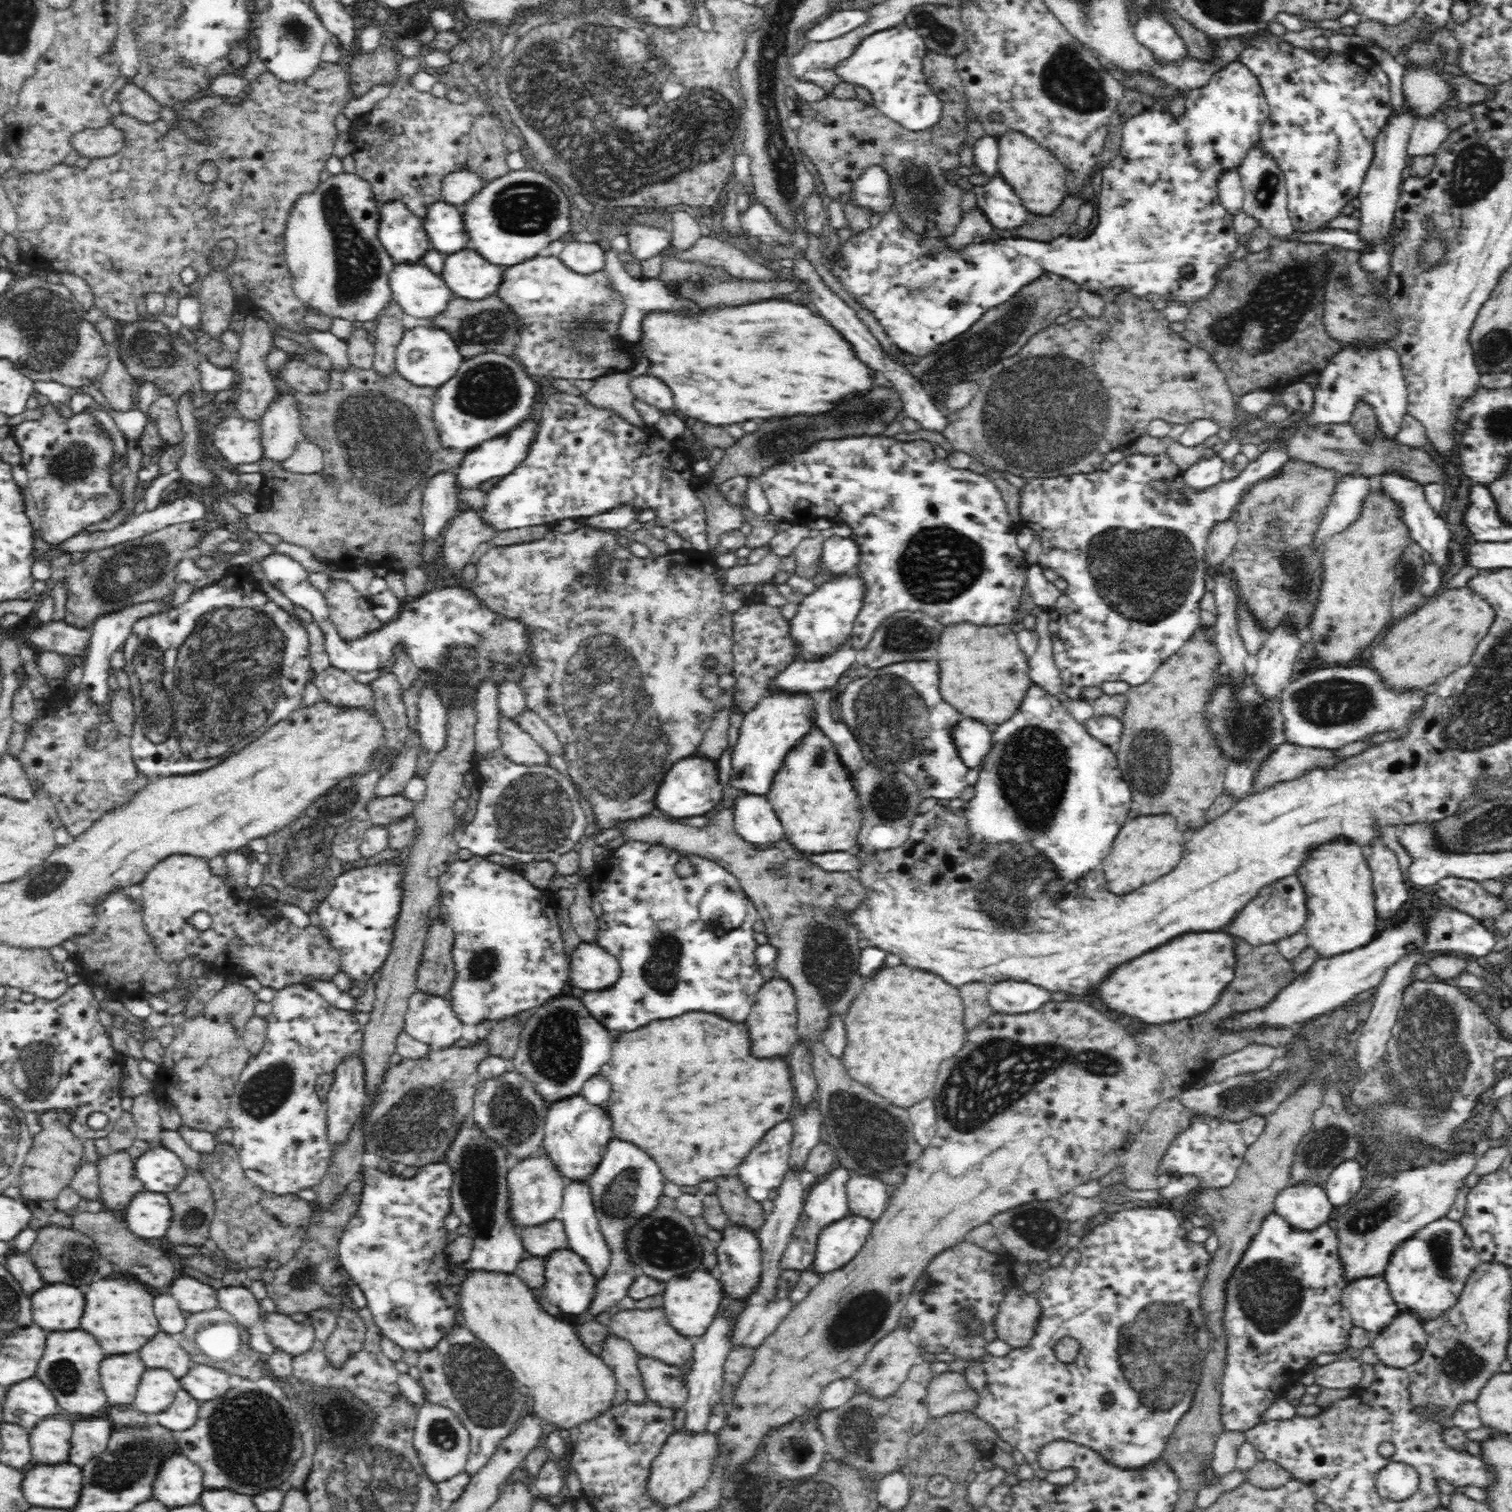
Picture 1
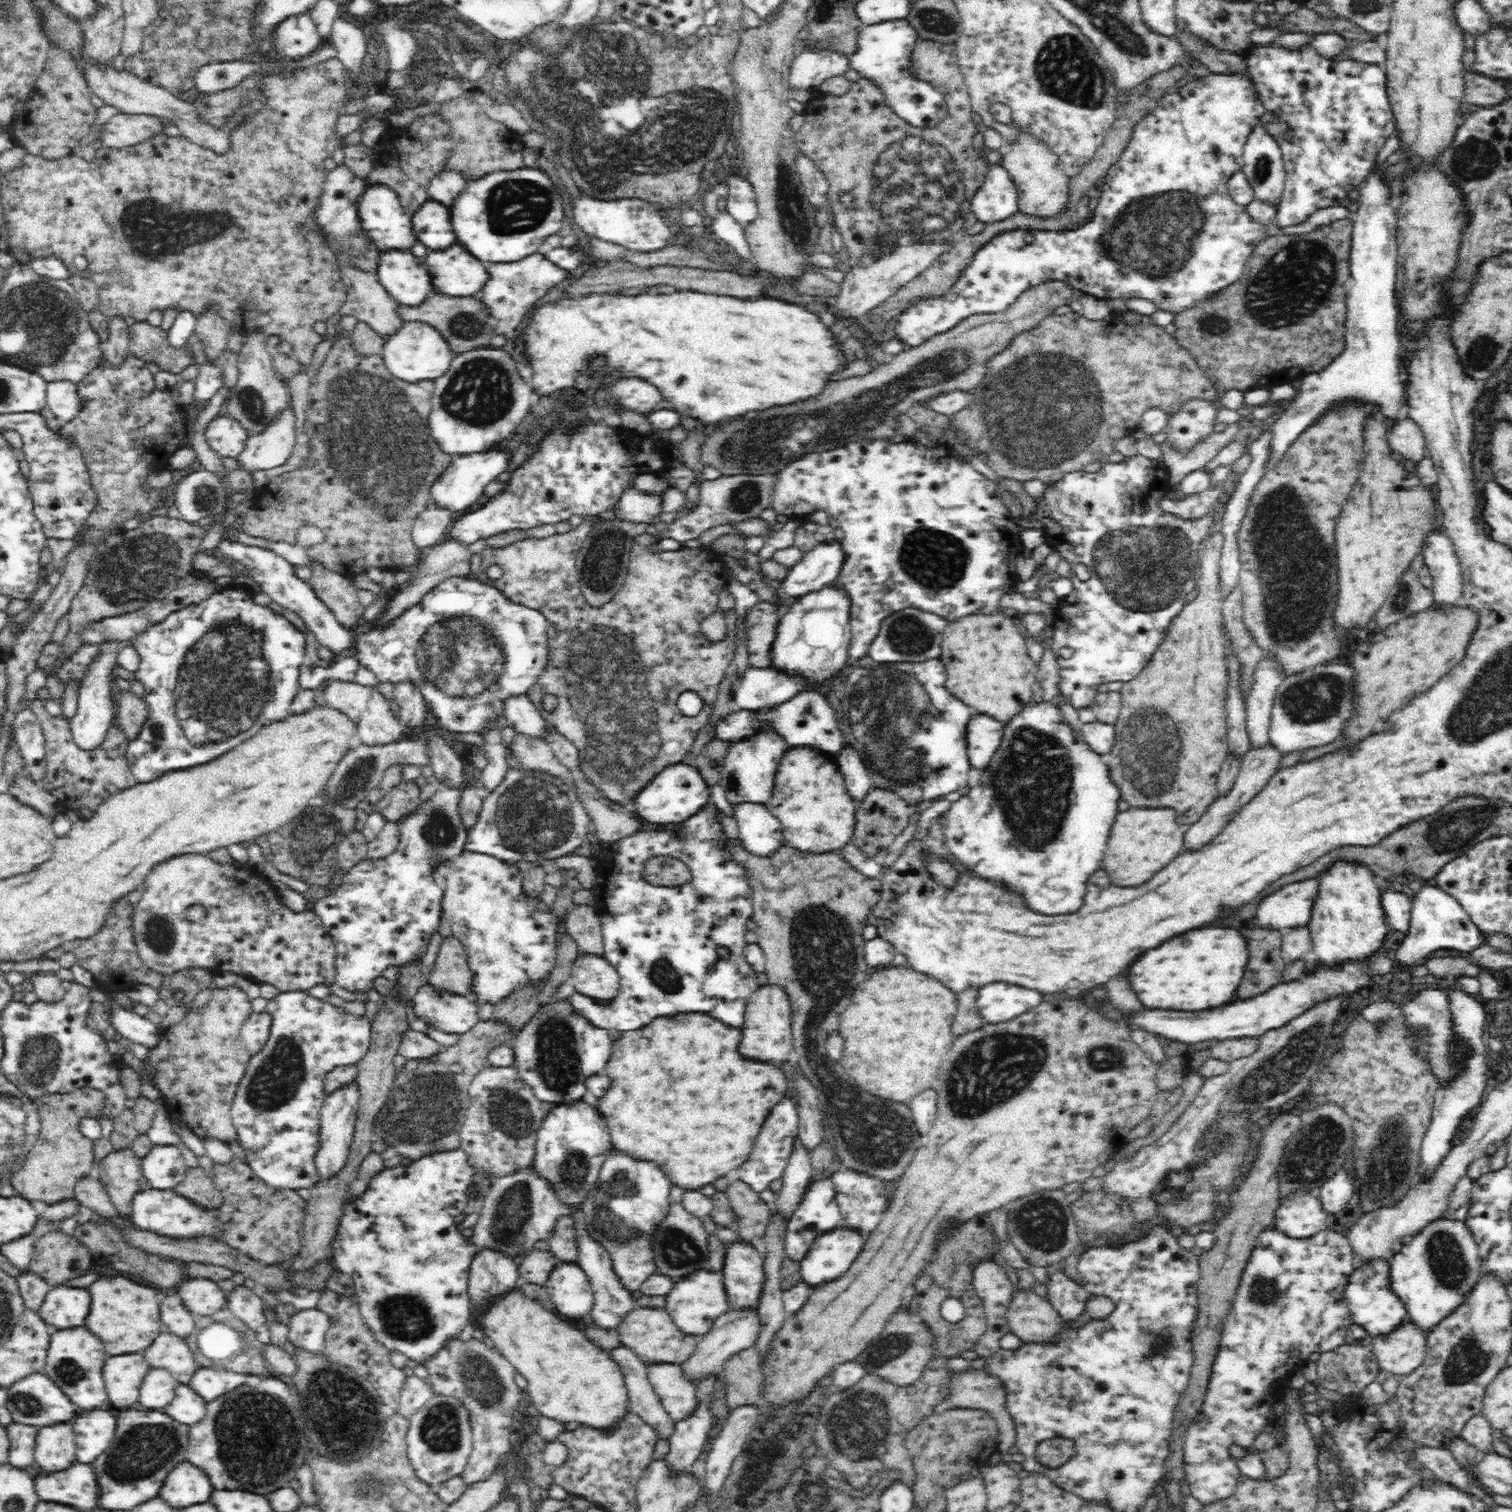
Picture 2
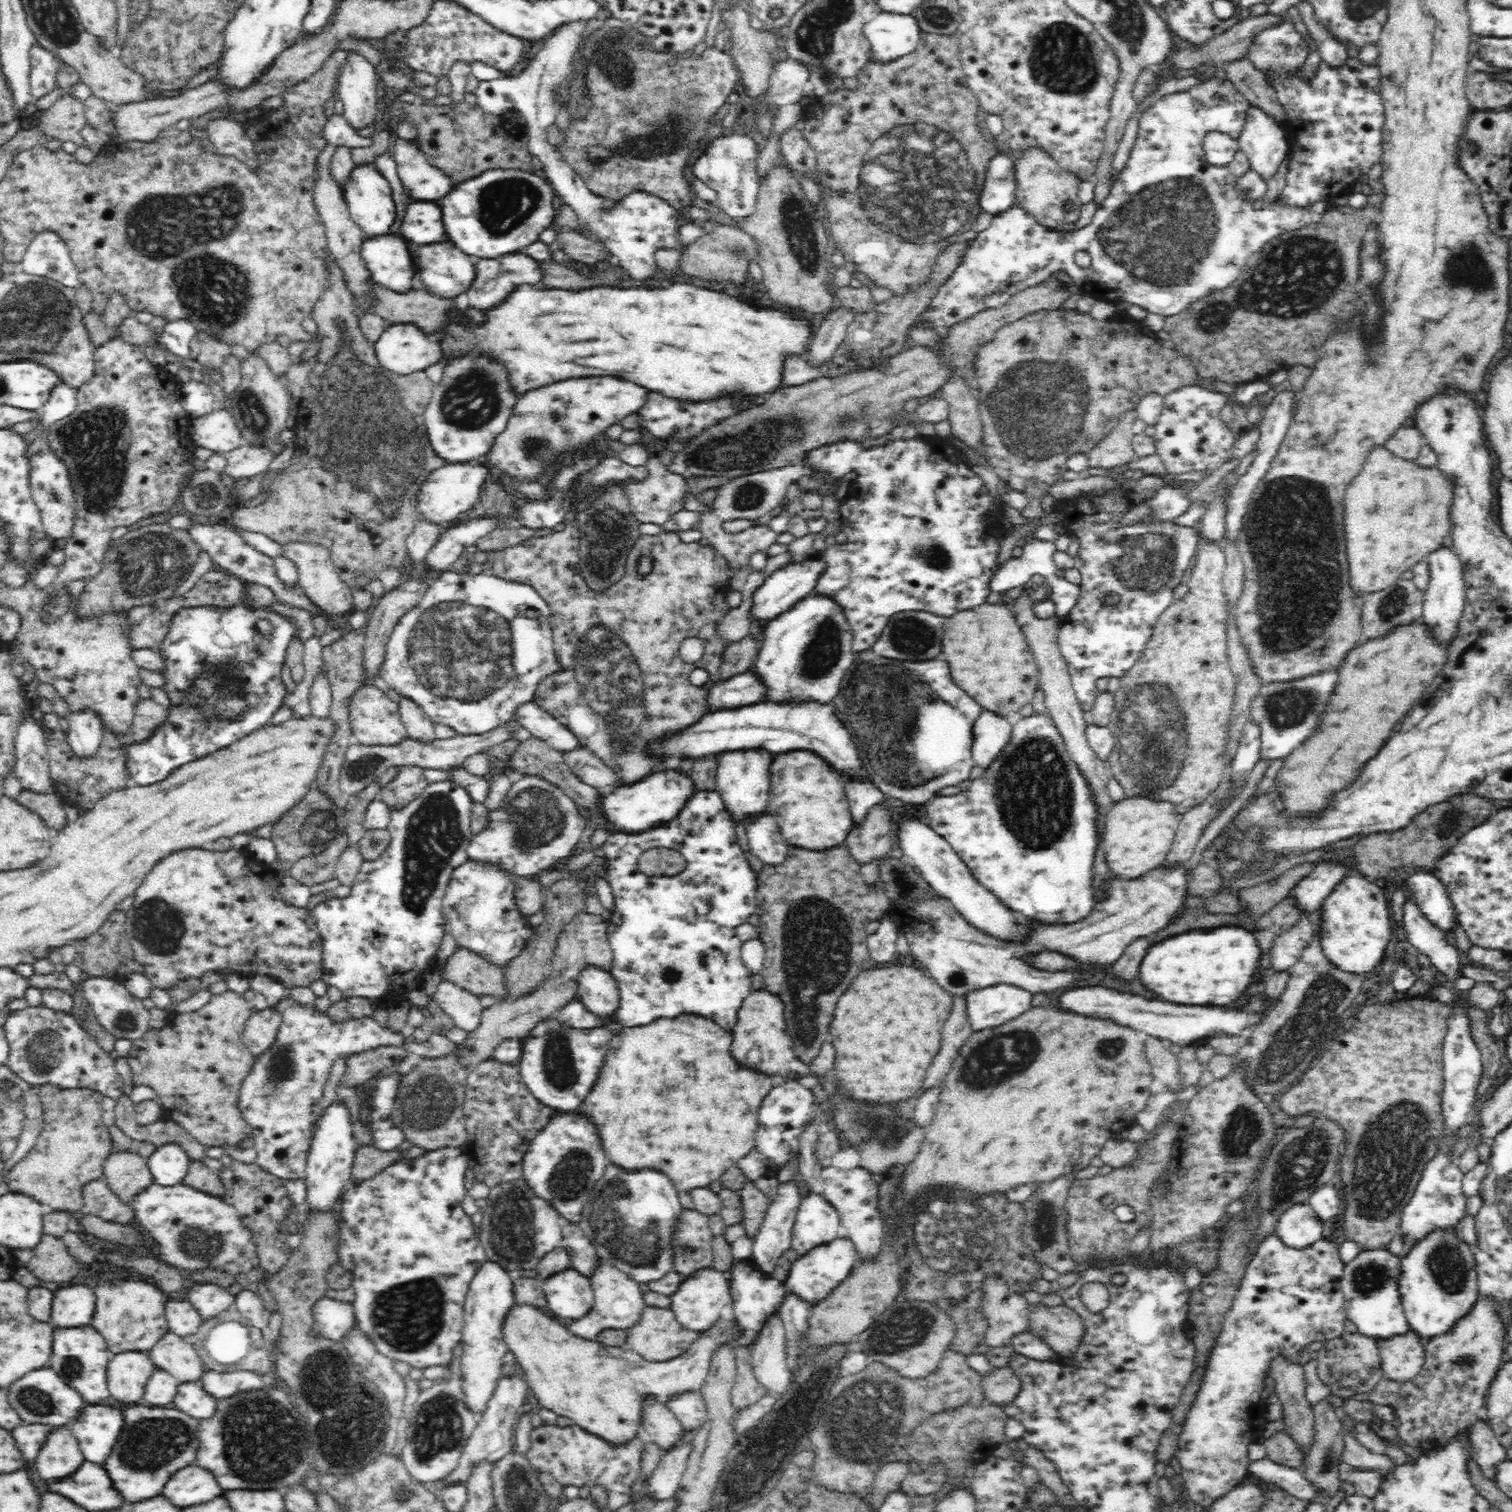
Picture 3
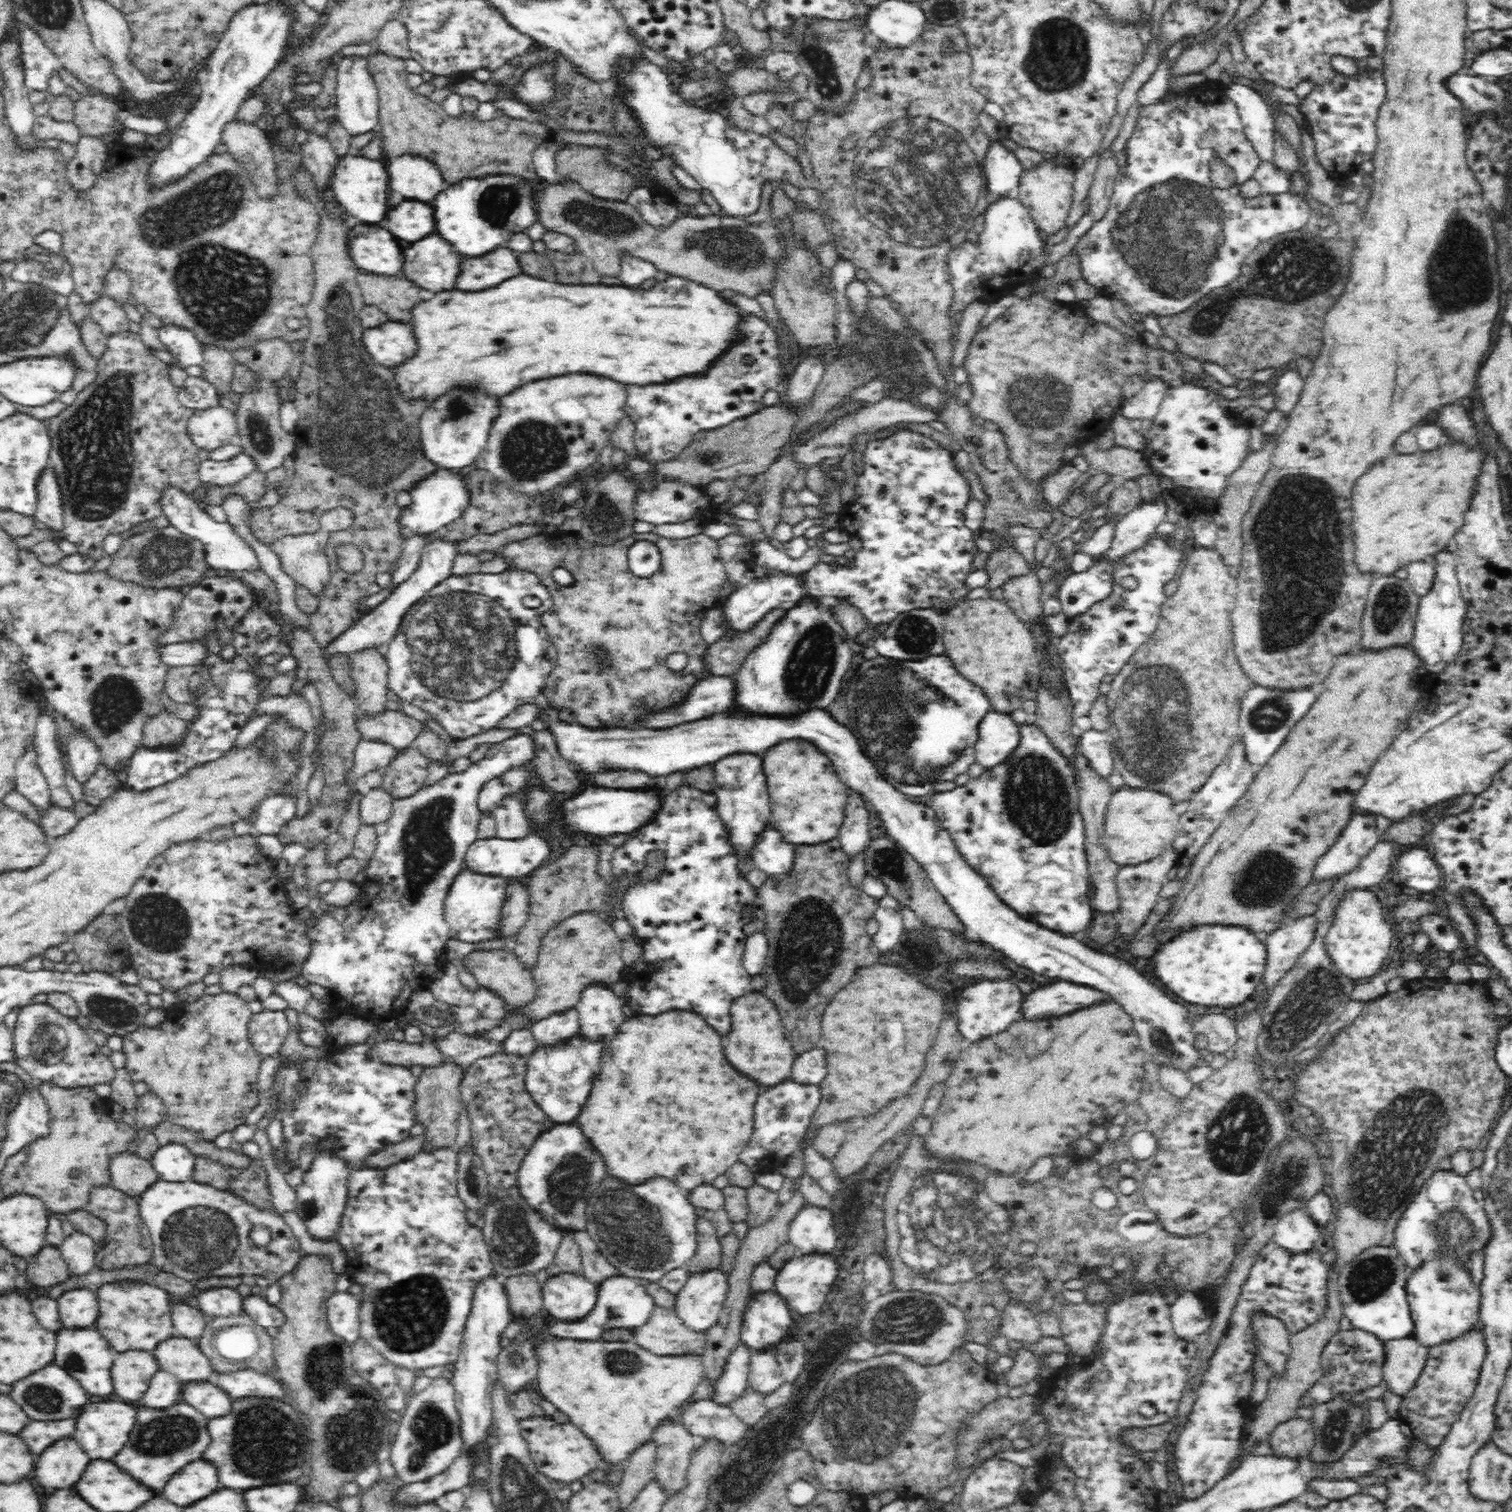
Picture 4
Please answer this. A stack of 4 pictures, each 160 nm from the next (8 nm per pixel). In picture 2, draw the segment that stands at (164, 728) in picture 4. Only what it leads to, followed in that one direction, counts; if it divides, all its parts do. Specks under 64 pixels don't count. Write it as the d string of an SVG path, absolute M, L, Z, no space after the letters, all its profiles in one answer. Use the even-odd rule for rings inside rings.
M124 692L119 698L115 719L119 724L119 729L131 741L138 738L150 713L150 707L145 699L134 695L132 692Z

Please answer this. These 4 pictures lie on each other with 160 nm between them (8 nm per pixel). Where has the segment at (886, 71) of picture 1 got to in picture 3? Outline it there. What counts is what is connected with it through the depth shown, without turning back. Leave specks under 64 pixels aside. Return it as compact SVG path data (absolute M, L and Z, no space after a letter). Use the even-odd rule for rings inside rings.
M880 10L863 29L871 44L872 57L883 62L910 54L921 42L922 30L911 14Z

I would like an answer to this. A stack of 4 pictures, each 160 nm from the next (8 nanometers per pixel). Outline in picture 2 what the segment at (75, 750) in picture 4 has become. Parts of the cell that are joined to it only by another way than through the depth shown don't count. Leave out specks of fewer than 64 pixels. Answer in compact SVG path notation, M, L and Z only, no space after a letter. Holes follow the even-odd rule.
M108 641L107 643L102 643L101 655L97 663L94 663L89 668L89 673L81 684L76 714L68 721L72 739L82 750L96 748L106 738L115 719L116 710L112 707L110 695L108 695L108 674L110 674L110 668L114 666L117 654L117 642Z

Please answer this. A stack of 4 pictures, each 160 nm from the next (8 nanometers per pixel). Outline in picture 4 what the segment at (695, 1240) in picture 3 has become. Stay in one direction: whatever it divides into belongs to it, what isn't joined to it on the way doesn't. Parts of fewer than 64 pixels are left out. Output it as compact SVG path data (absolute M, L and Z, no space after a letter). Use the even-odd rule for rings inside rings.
M699 1217L697 1220L698 1252L686 1268L692 1273L718 1269L722 1258L722 1243L716 1229L708 1218Z

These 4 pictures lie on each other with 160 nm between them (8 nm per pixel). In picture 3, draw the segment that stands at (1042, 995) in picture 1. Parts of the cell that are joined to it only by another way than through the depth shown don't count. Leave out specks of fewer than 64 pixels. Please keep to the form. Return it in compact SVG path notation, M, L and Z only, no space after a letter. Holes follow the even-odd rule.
M988 986L966 996L966 1022L974 1033L1002 1026L1030 1010L1030 994L1018 986Z

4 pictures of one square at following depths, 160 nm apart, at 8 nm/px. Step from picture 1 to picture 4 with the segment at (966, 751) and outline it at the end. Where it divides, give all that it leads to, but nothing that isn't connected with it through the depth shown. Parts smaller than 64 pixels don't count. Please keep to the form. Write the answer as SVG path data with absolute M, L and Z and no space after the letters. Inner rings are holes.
M989 712L979 723L979 739L974 747L976 762L984 768L994 768L1011 757L1020 741L1021 725L1009 713Z

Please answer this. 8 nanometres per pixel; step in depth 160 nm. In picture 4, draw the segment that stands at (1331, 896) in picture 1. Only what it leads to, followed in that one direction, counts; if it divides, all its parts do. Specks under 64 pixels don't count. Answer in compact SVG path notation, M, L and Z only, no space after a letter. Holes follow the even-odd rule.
M1367 889L1349 892L1338 905L1328 933L1324 936L1324 943L1328 957L1340 974L1352 980L1362 980L1378 974L1384 966L1386 956L1390 956L1388 950L1397 929L1382 908L1377 896Z

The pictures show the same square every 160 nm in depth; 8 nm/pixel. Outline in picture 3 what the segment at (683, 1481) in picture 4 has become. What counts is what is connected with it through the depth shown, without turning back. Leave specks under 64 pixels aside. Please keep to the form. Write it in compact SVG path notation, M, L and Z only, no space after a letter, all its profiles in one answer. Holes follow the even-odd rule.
M652 1399L646 1401L643 1417L641 1436L645 1442L656 1445L662 1456L672 1449L690 1444L689 1432L667 1405L660 1405Z

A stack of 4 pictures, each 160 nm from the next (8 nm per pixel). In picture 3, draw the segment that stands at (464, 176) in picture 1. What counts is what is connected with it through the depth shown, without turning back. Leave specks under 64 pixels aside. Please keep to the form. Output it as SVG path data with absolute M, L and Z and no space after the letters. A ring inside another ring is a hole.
M392 140L391 153L396 161L396 175L406 194L416 201L442 198L454 185L441 168L428 162L425 154L407 140Z

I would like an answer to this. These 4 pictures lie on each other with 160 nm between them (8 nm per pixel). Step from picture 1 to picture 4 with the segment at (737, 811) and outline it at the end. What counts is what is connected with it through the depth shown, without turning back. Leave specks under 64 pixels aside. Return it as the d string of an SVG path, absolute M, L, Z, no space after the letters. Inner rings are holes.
M766 828L766 832L762 834L762 842L758 842L753 850L756 869L762 870L770 878L782 880L794 870L796 848L796 845L785 842L776 829Z

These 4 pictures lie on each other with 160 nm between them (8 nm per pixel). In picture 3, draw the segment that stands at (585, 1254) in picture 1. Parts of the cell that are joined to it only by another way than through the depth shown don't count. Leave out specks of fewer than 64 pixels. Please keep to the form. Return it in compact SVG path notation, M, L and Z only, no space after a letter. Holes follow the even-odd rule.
M602 1261L602 1264L596 1269L591 1276L595 1303L589 1314L582 1319L570 1322L566 1329L572 1332L574 1337L583 1338L584 1340L595 1340L600 1332L605 1329L630 1329L636 1326L642 1320L642 1312L646 1308L646 1302L642 1298L643 1293L640 1290L640 1284L634 1281L629 1274L622 1272L620 1269Z

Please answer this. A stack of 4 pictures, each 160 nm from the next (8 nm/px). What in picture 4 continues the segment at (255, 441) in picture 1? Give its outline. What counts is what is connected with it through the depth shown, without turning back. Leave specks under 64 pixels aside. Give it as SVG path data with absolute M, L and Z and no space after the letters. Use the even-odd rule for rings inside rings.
M224 406L193 410L186 422L186 435L196 448L211 451L233 442L237 434L236 413Z

